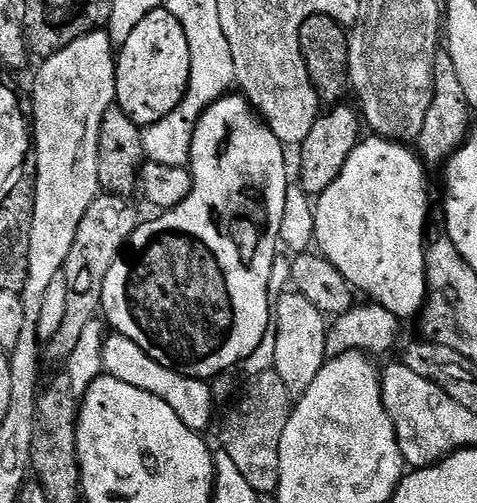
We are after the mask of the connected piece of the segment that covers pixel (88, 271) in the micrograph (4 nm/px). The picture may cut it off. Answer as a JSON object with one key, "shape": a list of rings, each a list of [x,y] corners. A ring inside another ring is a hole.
{"shape":[[[98,193],[97,199],[87,208],[83,220],[79,220],[79,232],[75,232],[75,244],[71,244],[71,252],[67,252],[67,260],[63,277],[67,284],[67,309],[63,315],[63,324],[59,332],[51,336],[44,347],[46,359],[64,363],[75,349],[75,344],[82,335],[83,328],[98,317],[103,296],[103,280],[107,280],[107,271],[121,254],[121,249],[129,243],[139,225],[137,210],[129,203],[128,197],[120,194]]]}

